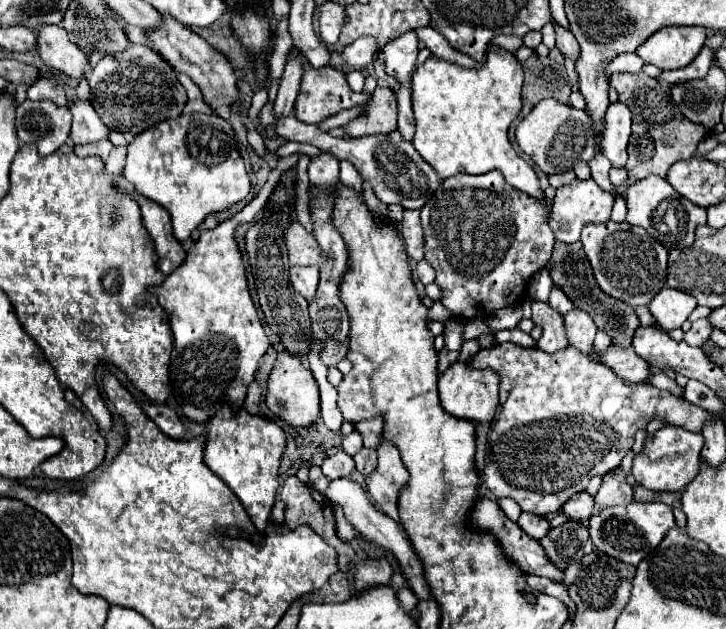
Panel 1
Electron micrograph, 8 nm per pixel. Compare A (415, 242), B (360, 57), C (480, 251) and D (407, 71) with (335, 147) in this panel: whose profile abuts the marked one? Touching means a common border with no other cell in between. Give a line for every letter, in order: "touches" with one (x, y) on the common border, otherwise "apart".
A: touches (411, 209)
B: apart
C: touches (432, 195)
D: touches (403, 136)

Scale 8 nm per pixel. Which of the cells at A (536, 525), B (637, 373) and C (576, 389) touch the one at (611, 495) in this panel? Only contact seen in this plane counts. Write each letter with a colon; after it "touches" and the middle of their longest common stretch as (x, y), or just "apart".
A: apart
B: apart
C: touches (610, 471)

